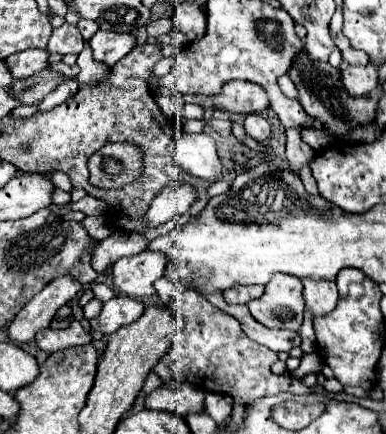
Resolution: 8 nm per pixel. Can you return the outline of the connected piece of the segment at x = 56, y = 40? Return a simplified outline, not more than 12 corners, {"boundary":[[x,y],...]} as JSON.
{"boundary":[[63,24],[49,38],[49,52],[79,54],[85,40],[77,26]]}

